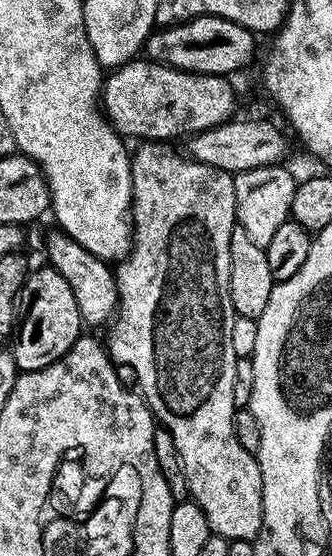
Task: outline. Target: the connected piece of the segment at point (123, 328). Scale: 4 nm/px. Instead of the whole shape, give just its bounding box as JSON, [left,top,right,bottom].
[106,140,264,540]

